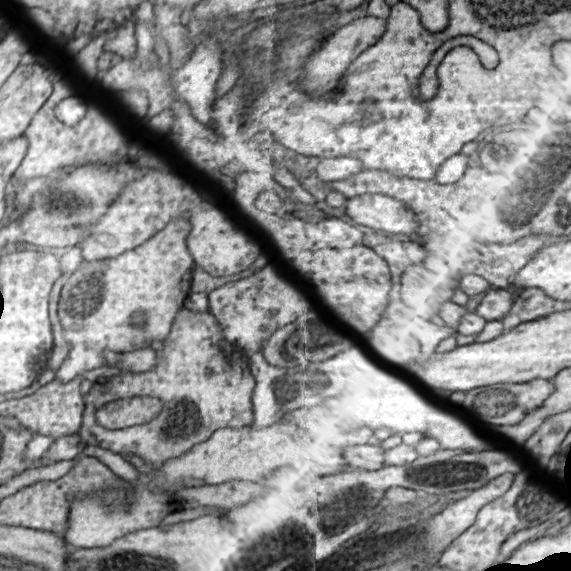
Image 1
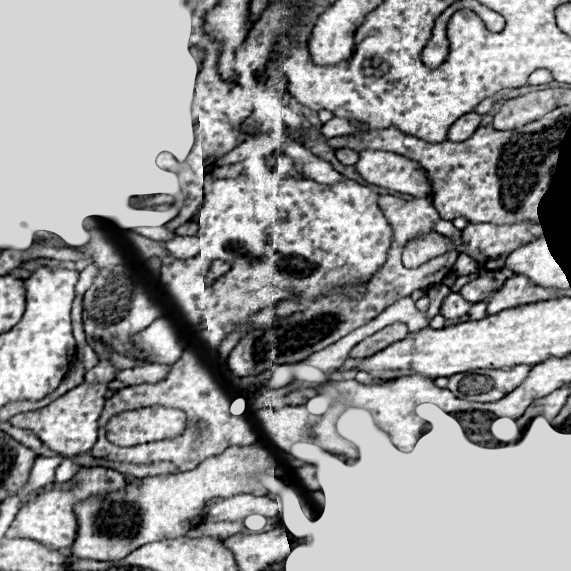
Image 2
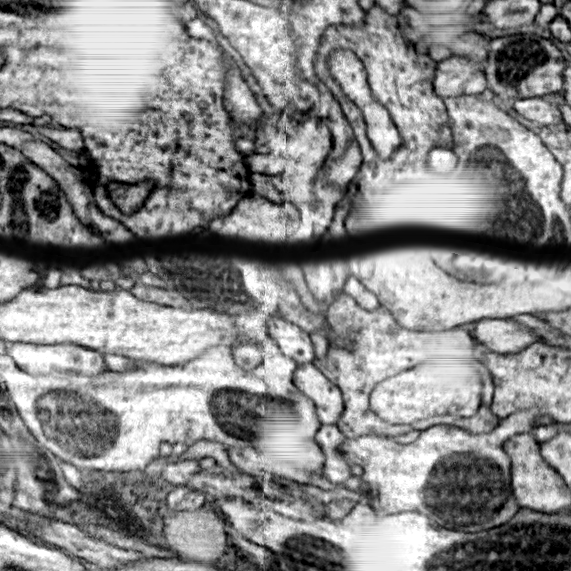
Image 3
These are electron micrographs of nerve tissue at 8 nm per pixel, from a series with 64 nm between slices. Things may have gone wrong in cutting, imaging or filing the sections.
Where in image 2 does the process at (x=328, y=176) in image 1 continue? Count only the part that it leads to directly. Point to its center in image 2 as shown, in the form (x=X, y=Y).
(x=336, y=128)

